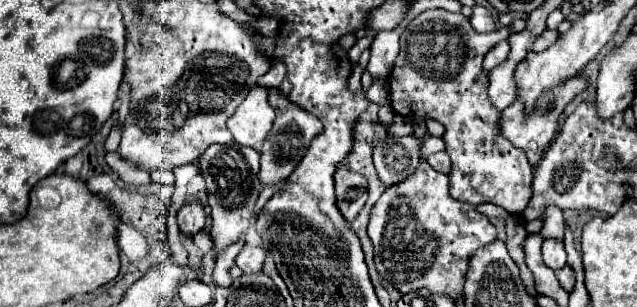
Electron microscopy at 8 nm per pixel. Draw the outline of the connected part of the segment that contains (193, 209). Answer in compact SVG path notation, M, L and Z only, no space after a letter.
M200 200L184 202L184 206L178 208L178 212L176 212L176 220L178 220L182 234L192 236L192 234L200 232L204 228L204 222L206 222L204 204Z

